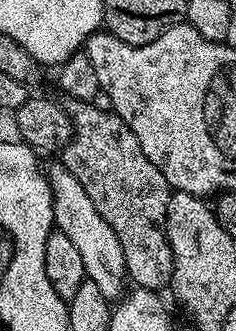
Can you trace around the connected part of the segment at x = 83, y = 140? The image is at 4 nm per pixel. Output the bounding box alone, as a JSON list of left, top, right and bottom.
[63,105,173,292]

